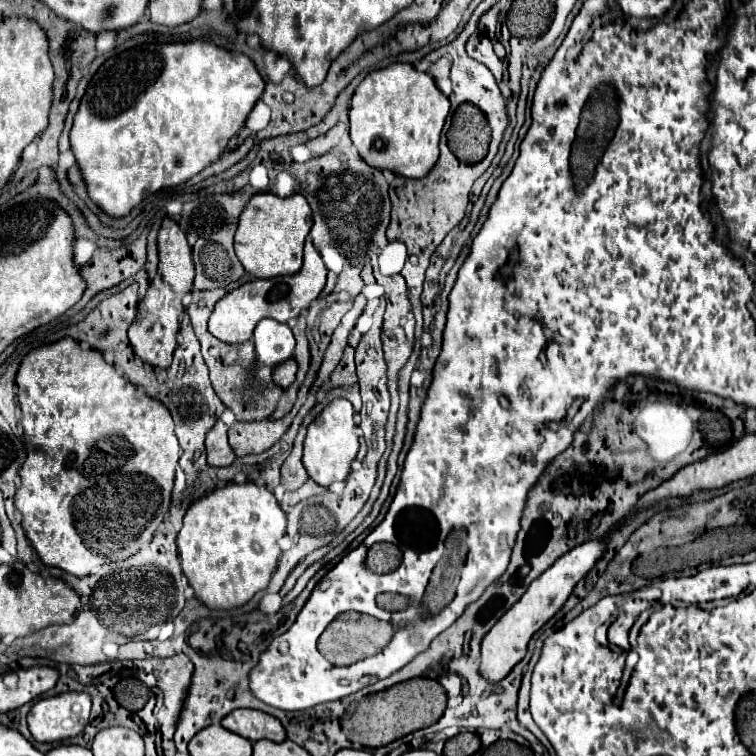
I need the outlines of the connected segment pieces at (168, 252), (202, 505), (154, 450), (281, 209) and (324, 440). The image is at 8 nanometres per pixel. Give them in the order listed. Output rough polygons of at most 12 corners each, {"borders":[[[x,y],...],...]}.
{"borders":[[[170,217],[158,231],[158,273],[128,329],[134,353],[166,369],[192,249]],[[228,483],[196,499],[176,545],[210,609],[248,603],[276,569],[286,515]],[[64,337],[16,385],[14,503],[84,577],[170,507],[172,415]],[[256,193],[234,251],[246,273],[302,267],[312,215],[304,195]],[[334,399],[308,425],[304,467],[344,481],[358,453],[354,409]]]}

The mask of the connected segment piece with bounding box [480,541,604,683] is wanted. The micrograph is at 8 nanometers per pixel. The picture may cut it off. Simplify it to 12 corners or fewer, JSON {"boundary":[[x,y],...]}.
{"boundary":[[604,553],[562,555],[484,635],[480,675],[502,681]]}

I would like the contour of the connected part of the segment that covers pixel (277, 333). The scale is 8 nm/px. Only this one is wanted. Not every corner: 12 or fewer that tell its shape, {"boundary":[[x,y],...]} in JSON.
{"boundary":[[262,319],[254,329],[260,367],[292,357],[296,339],[286,323]]}

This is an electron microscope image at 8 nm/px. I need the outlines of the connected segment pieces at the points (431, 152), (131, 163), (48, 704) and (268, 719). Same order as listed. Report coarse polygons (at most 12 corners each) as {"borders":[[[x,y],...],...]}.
{"borders":[[[410,63],[368,73],[350,137],[376,169],[438,161],[448,97]],[[212,41],[112,55],[70,145],[124,217],[218,161],[264,93]],[[84,691],[36,701],[28,727],[36,741],[78,735],[92,709]],[[236,709],[222,725],[246,739],[282,743],[282,723],[256,709]]]}

